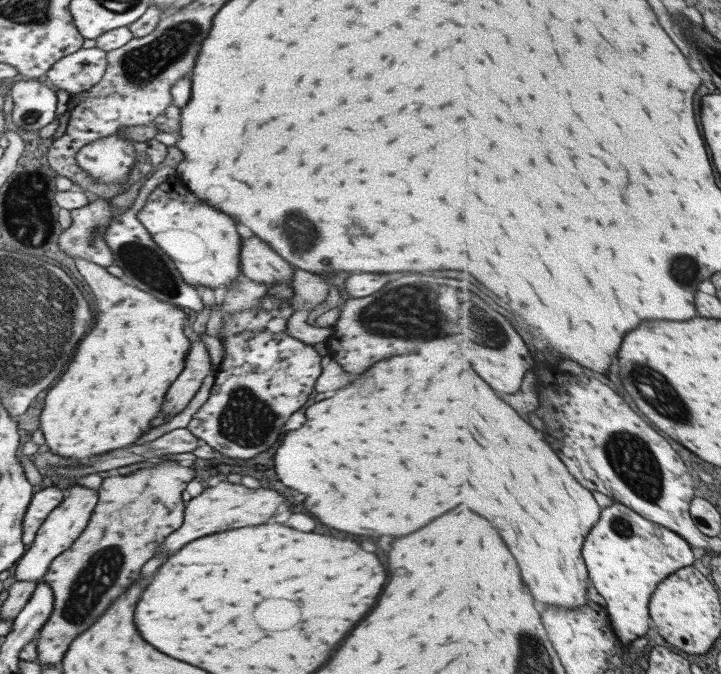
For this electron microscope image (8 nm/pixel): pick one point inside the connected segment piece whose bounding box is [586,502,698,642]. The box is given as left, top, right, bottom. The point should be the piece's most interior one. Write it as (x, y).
(629, 554)

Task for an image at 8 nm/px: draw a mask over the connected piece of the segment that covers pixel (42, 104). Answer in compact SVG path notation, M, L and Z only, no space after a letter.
M26 79L14 82L11 87L13 98L12 119L14 124L26 131L40 131L55 119L56 90L44 79Z

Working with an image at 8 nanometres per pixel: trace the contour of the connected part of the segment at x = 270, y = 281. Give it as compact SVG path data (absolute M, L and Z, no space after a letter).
M256 235L242 238L240 269L250 280L268 284L268 287L274 284L291 286L294 276L294 266Z

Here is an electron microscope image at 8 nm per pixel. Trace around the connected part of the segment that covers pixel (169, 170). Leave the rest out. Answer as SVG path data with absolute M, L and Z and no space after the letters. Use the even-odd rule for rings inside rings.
M170 165L163 166L144 180L134 204L110 221L110 225L106 229L106 244L113 252L115 265L122 268L123 278L132 286L138 286L140 290L146 290L148 294L154 294L156 298L162 298L164 302L186 306L186 308L200 312L205 306L202 304L196 288L182 280L173 260L152 240L151 234L137 217L151 192L168 178L174 176L176 171L175 167Z

